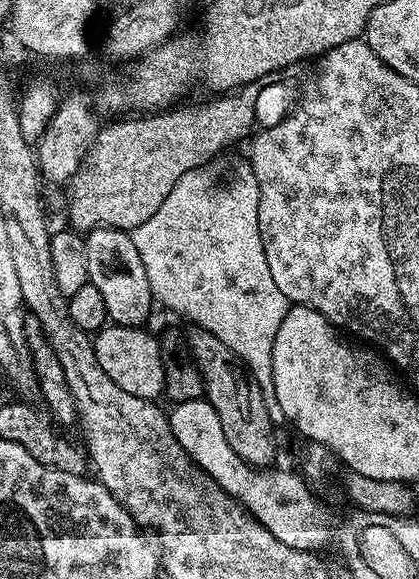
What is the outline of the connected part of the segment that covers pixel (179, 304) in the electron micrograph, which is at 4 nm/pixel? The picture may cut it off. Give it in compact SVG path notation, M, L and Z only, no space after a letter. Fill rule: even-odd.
M249 162L234 163L230 172L221 179L214 165L186 172L176 181L163 205L153 213L144 225L130 232L144 261L144 273L148 273L148 285L155 300L163 303L170 311L191 319L194 327L203 327L208 333L220 337L232 353L246 366L250 375L260 385L260 397L264 397L264 409L268 409L270 422L275 425L286 423L284 409L276 401L276 385L272 385L272 344L292 304L280 293L272 273L268 269L268 257L264 257L264 241L260 241L260 189Z

